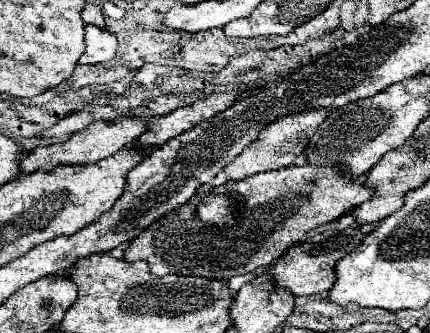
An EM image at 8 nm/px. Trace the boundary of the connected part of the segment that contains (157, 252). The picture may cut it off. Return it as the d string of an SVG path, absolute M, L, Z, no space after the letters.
M309 164L289 166L277 172L261 172L245 180L227 182L223 190L231 198L233 206L229 218L225 218L221 226L205 226L195 214L197 206L193 208L191 204L183 204L179 212L169 212L161 220L153 222L147 230L143 230L143 234L131 242L123 258L129 262L145 260L155 276L181 274L181 276L205 276L205 278L227 280L237 274L257 274L269 268L275 260L279 260L285 254L285 250L289 250L303 238L303 234L311 232L321 224L341 218L343 214L351 212L355 206L367 202L373 196L373 188L365 186L363 182L357 182L355 178L345 178L345 174L339 174L337 168L309 166Z

